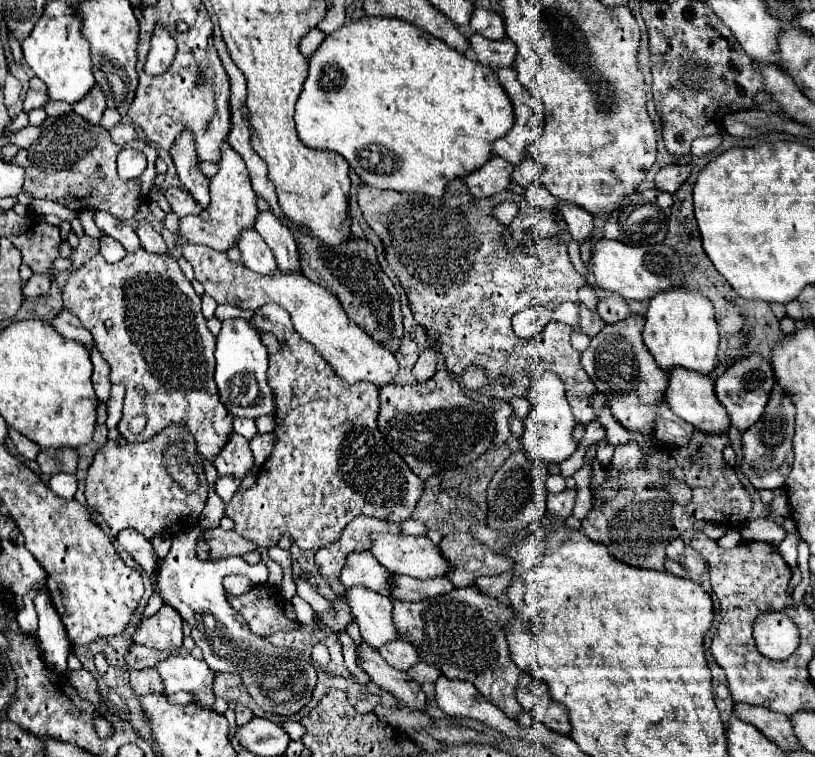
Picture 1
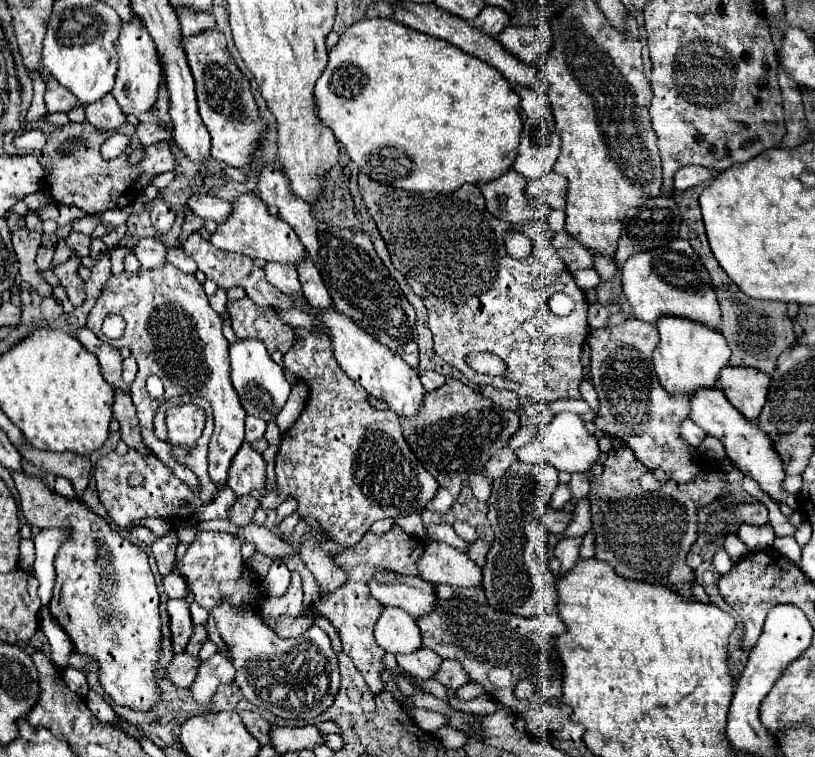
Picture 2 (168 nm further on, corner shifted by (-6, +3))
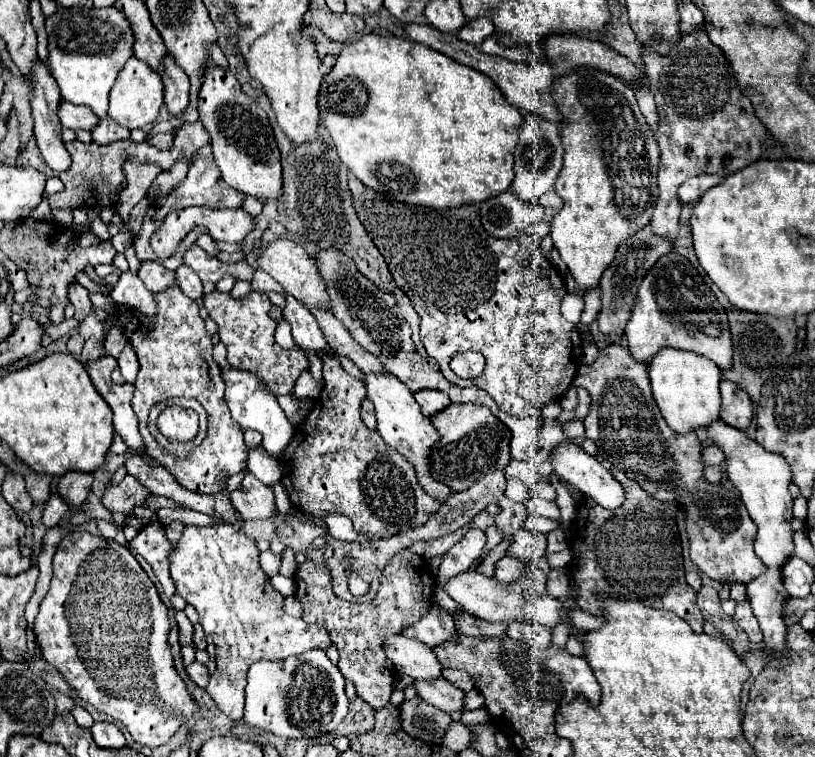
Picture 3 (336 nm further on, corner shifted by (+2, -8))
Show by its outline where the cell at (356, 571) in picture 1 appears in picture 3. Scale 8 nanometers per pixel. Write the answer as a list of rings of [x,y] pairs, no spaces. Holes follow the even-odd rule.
[[[432,604],[428,608],[426,616],[422,616],[418,622],[406,626],[402,630],[402,634],[434,648],[446,640],[456,640],[456,626],[454,626],[454,620],[448,614],[448,610],[444,610],[438,604]]]

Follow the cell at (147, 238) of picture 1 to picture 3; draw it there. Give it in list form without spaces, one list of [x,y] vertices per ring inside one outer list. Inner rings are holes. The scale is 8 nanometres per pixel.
[[[180,266],[174,274],[176,274],[176,284],[182,288],[182,292],[184,292],[188,298],[198,300],[198,298],[204,296],[204,292],[202,292],[202,282],[200,282],[200,278],[196,276],[194,270],[190,270],[188,266]]]

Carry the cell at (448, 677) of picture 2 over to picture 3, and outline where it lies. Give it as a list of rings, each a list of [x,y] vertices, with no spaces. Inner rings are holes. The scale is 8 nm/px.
[[[442,670],[442,676],[444,676],[450,684],[454,684],[456,688],[460,688],[460,690],[464,690],[464,692],[468,692],[468,690],[474,688],[474,680],[472,680],[464,670]]]

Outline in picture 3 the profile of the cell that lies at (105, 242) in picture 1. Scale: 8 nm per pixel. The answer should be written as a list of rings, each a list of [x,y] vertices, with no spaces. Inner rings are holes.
[[[126,270],[126,272],[120,274],[120,280],[114,286],[110,296],[112,296],[114,302],[122,302],[126,306],[134,306],[134,308],[142,310],[144,314],[154,314],[152,292],[146,290],[146,286],[138,278],[138,274],[132,272],[132,270]]]

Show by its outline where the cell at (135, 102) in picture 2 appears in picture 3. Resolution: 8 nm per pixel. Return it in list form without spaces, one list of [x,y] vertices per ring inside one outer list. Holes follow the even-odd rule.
[[[130,56],[124,64],[124,68],[118,74],[118,80],[110,92],[110,110],[108,116],[118,122],[120,126],[134,130],[148,126],[156,120],[158,110],[162,106],[162,78],[156,74],[154,68],[150,68],[144,60],[138,60],[136,56]]]

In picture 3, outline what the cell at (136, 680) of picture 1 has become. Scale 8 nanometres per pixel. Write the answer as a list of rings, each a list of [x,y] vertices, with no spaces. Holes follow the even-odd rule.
[[[194,660],[192,664],[186,666],[186,674],[188,674],[188,678],[190,678],[196,686],[206,688],[206,682],[208,682],[208,670],[206,670],[204,664],[200,664],[200,662]]]

